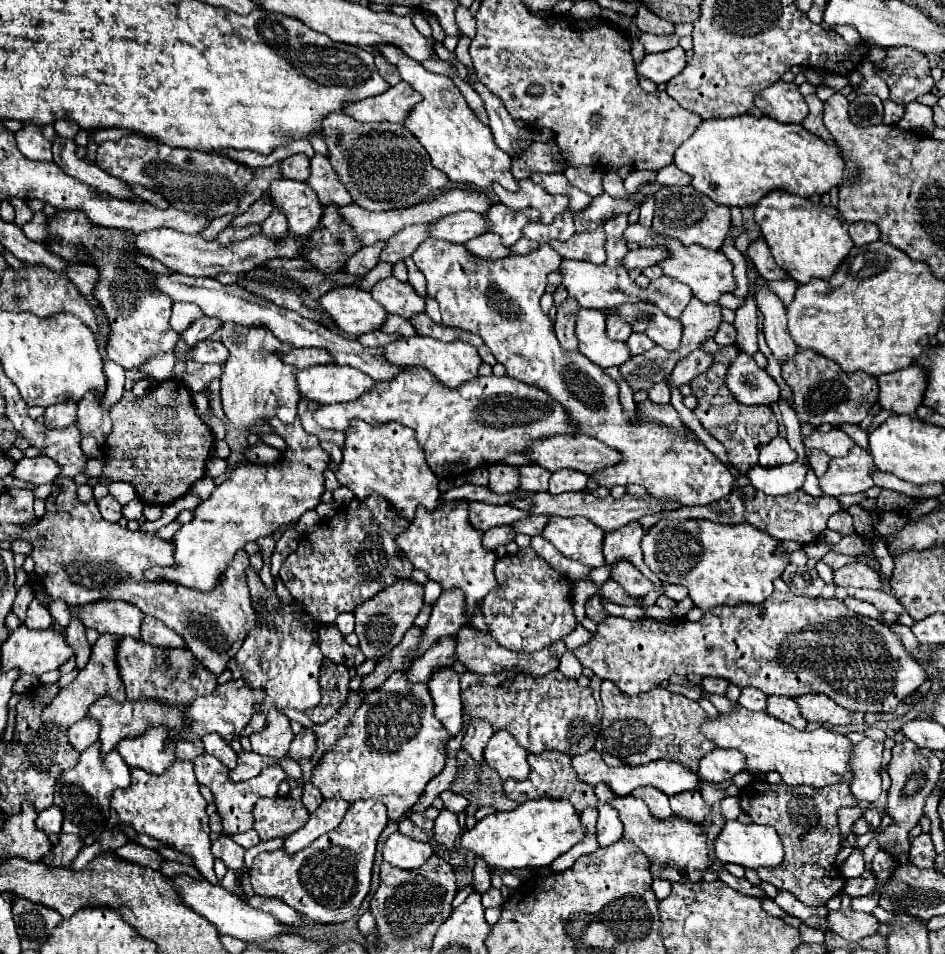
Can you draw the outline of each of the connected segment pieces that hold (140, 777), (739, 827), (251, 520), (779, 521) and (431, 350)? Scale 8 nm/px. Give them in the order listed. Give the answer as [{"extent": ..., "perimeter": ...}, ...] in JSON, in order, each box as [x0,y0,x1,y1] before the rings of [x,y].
[{"extent":[110,761,219,885],"perimeter":[[[176,761],[168,773],[162,775],[150,775],[142,769],[132,769],[132,785],[128,789],[116,789],[110,801],[110,825],[130,825],[136,833],[150,835],[152,839],[164,843],[166,847],[184,853],[192,859],[192,865],[198,869],[198,873],[208,879],[210,883],[218,885],[219,880],[214,875],[214,855],[210,853],[210,827],[208,827],[208,813],[206,813],[206,799],[202,797],[198,789],[198,781],[192,771],[190,761]]]},{"extent":[714,821,782,867],"perimeter":[[[726,821],[724,829],[714,841],[716,857],[722,863],[738,863],[742,867],[774,867],[782,863],[782,841],[770,825],[744,825],[740,821]]]},{"extent":[144,417,330,591],"perimeter":[[[272,417],[270,425],[288,443],[284,461],[276,465],[238,465],[230,477],[212,491],[210,499],[194,509],[194,519],[182,525],[172,537],[176,565],[150,567],[144,571],[144,581],[166,581],[198,591],[212,591],[222,583],[222,575],[238,549],[298,521],[304,511],[314,509],[320,503],[320,495],[324,493],[322,473],[328,467],[330,457],[322,451],[318,437],[306,433],[298,417],[290,425]]]},{"extent":[640,485,840,545],"perimeter":[[[744,485],[744,487],[736,487],[732,489],[726,497],[714,501],[712,505],[704,505],[704,507],[680,507],[674,511],[666,511],[666,513],[654,513],[654,515],[644,515],[640,517],[640,525],[644,529],[650,529],[652,525],[656,525],[656,521],[662,519],[678,519],[678,521],[686,521],[686,519],[708,519],[714,523],[748,523],[764,533],[768,533],[770,537],[784,541],[796,541],[800,545],[806,545],[814,539],[820,537],[820,533],[826,529],[826,521],[832,513],[840,511],[840,503],[834,497],[822,495],[822,497],[812,497],[808,495],[804,489],[798,489],[794,493],[788,495],[780,495],[780,497],[770,497],[764,495],[762,491],[754,489],[752,485]]]},{"extent":[384,335,482,387],"perimeter":[[[414,335],[414,337],[400,337],[392,343],[388,343],[384,347],[384,357],[388,359],[388,363],[396,365],[396,367],[408,367],[408,365],[422,365],[424,369],[428,369],[430,373],[434,373],[444,385],[448,387],[458,387],[474,377],[478,377],[478,367],[482,363],[476,347],[464,343],[464,341],[452,341],[452,343],[442,343],[438,339],[432,337],[422,337],[422,335]]]}]

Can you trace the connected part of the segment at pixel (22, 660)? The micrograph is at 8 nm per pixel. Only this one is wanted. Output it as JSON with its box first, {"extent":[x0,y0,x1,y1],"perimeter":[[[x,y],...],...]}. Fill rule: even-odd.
{"extent":[2,625,74,675],"perimeter":[[[20,625],[16,631],[10,633],[8,641],[2,645],[2,671],[8,669],[20,669],[22,673],[36,673],[42,675],[46,671],[58,669],[64,661],[68,661],[74,655],[74,649],[68,645],[66,637],[58,629],[28,629]]]}

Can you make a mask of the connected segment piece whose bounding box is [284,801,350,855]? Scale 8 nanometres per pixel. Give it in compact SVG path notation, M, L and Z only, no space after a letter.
M322 801L322 805L310 815L308 823L284 841L284 851L288 855L294 855L308 847L312 841L316 841L320 835L336 829L348 807L348 801Z

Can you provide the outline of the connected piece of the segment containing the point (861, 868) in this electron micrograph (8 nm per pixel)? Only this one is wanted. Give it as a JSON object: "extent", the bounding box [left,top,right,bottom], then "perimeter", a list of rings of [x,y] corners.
{"extent":[840,849,866,879],"perimeter":[[[854,849],[854,851],[850,853],[850,857],[842,863],[840,871],[844,873],[844,877],[846,877],[846,879],[850,879],[850,877],[860,877],[860,875],[866,871],[862,851],[860,851],[860,849]]]}

